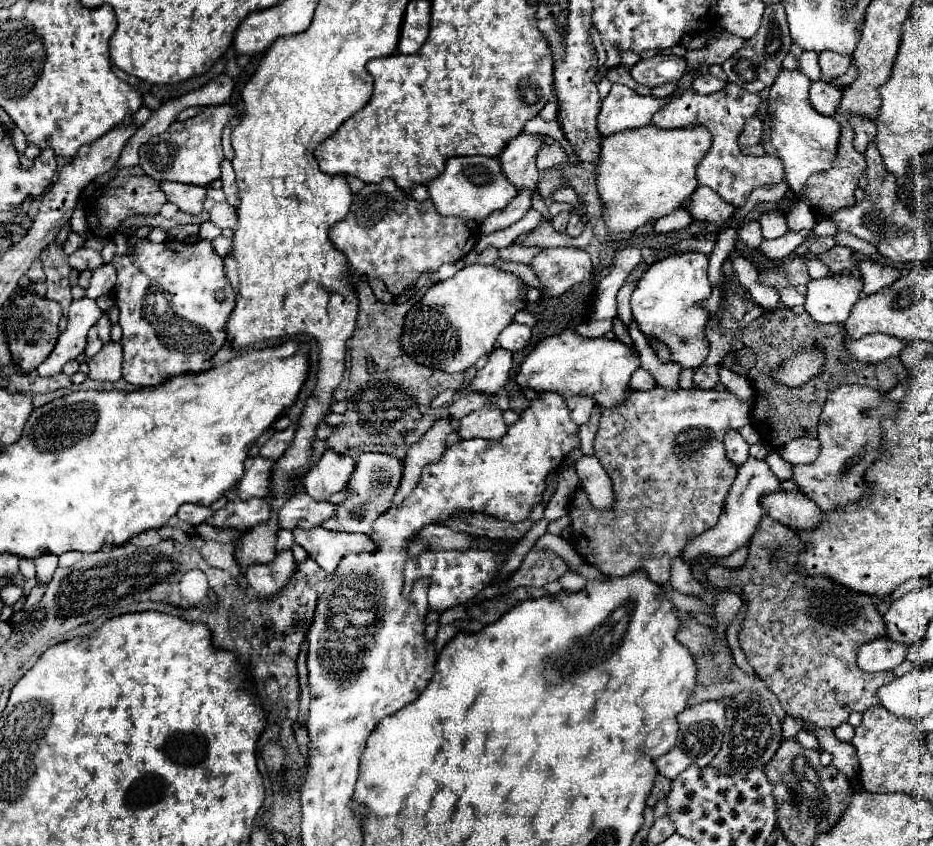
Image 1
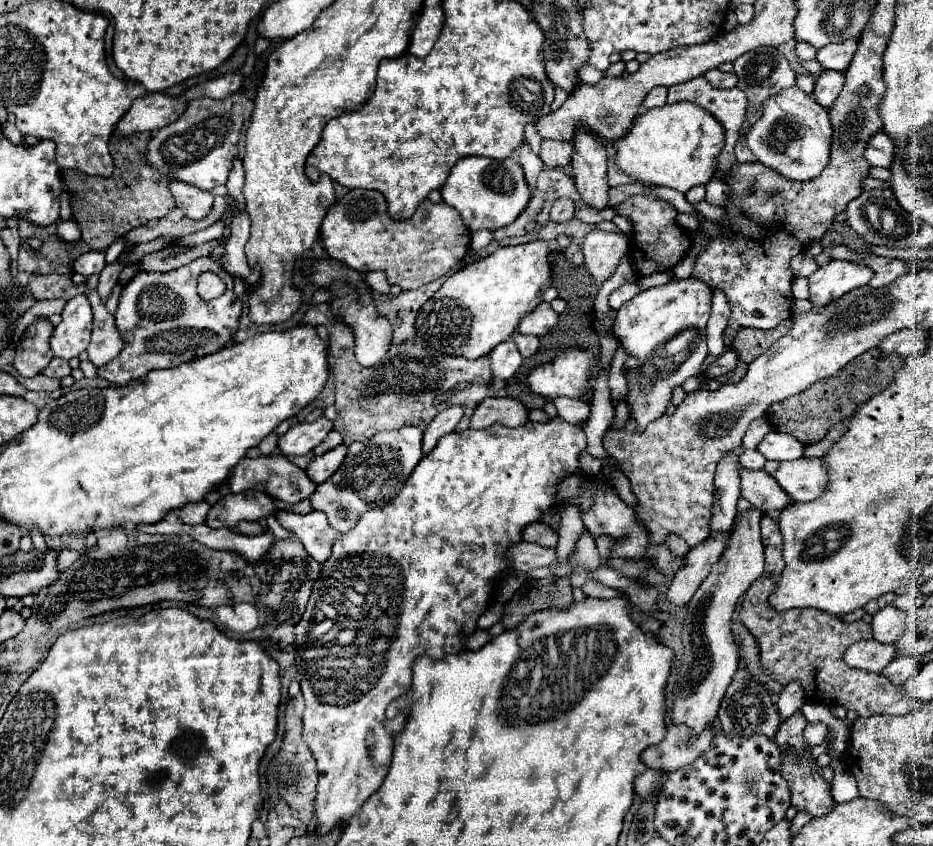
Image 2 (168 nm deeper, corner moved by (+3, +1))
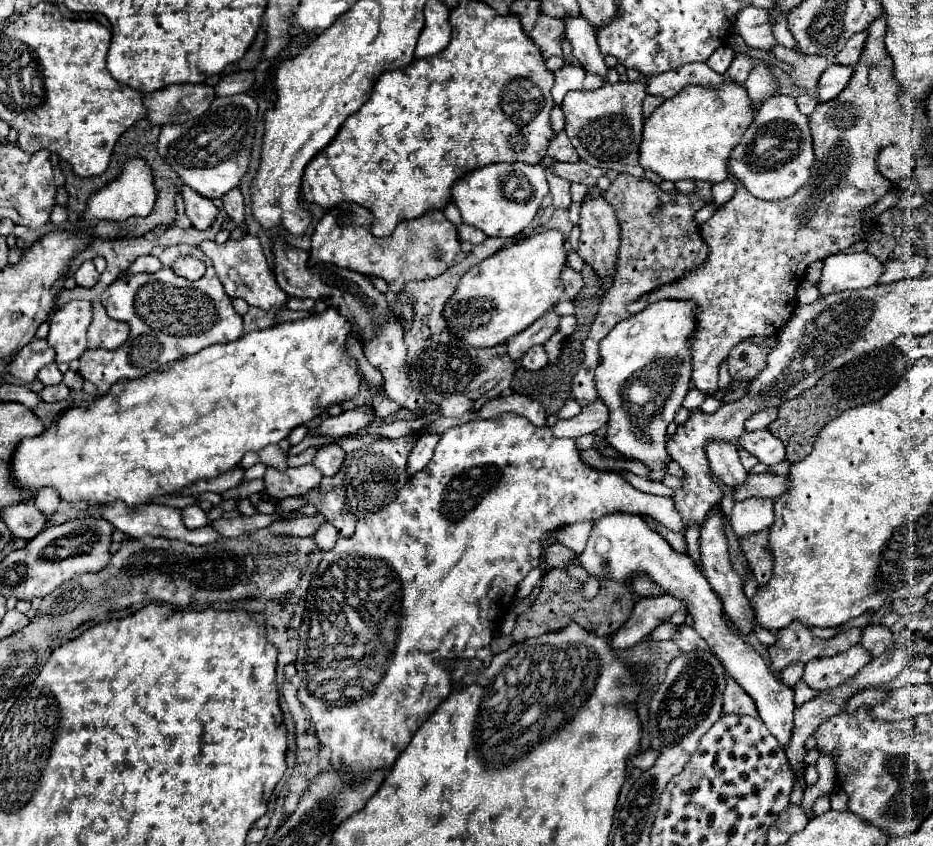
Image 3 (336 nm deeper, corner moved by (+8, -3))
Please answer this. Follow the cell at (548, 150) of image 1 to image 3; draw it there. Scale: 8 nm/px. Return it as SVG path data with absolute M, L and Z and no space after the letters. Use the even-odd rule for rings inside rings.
M561 130L561 132L551 140L547 156L555 158L557 162L577 162L577 160L579 160L579 154L573 150L573 146L571 146L569 136L565 134L565 130Z

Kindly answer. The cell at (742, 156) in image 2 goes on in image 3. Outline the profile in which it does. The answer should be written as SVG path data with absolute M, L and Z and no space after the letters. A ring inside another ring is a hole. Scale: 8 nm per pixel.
M757 60L757 66L753 68L753 72L745 82L745 88L749 92L749 98L755 102L755 106L761 106L761 102L765 102L767 98L777 96L779 84L775 82L771 68L767 68L763 62Z

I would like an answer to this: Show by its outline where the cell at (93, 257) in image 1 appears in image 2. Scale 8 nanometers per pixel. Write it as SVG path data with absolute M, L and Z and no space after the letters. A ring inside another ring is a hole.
M90 250L90 252L86 252L74 260L74 272L84 274L84 276L102 272L104 266L106 266L104 252L98 252L98 250Z

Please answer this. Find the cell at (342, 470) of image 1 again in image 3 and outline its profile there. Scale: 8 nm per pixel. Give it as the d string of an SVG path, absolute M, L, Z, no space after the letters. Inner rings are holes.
M327 444L317 450L313 464L323 472L323 476L333 476L345 460L345 450L339 444Z

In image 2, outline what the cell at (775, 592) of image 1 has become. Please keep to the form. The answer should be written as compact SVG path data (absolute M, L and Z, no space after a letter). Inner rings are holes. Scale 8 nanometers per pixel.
M764 514L762 522L762 544L766 554L766 564L762 576L746 590L739 619L758 642L760 666L782 686L798 682L804 690L808 702L826 704L826 706L844 706L846 710L858 712L858 716L874 714L906 714L916 710L916 704L908 698L902 698L900 688L894 686L884 674L870 674L846 666L844 652L858 640L872 638L872 626L864 620L844 622L840 616L832 616L814 608L800 608L778 612L770 606L768 598L776 590L780 574L784 570L782 560L782 532L778 520Z

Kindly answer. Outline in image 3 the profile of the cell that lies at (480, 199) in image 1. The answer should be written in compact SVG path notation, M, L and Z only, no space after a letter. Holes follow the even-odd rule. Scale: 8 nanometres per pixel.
M523 162L515 164L489 164L467 174L453 186L453 204L461 210L463 224L471 224L493 238L515 238L535 218L549 184L545 180L545 166L529 166Z

